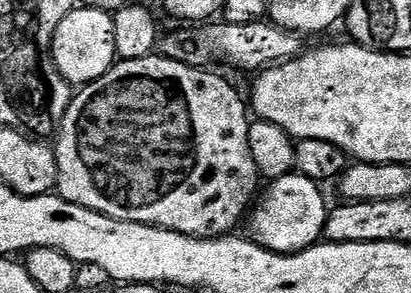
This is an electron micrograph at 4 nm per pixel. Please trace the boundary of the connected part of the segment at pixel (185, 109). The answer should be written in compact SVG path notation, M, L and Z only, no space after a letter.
M154 53L142 59L122 59L114 63L102 79L94 83L84 84L74 94L71 105L61 122L59 134L55 139L57 153L57 185L56 194L62 199L71 201L75 205L83 205L83 209L91 209L95 213L103 213L119 221L145 223L149 227L162 227L168 231L178 231L183 235L190 235L194 239L215 239L228 236L237 227L241 218L246 218L253 194L257 191L259 172L255 165L255 157L251 157L249 144L249 125L251 119L247 114L247 103L241 100L241 95L221 75L216 75L213 69L206 69L201 65L180 63L177 59L168 59L166 55Z

